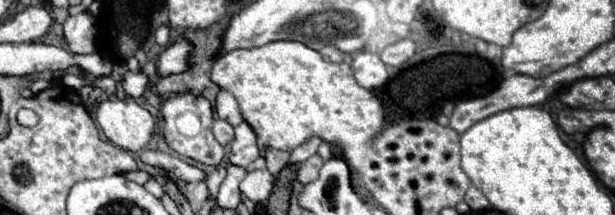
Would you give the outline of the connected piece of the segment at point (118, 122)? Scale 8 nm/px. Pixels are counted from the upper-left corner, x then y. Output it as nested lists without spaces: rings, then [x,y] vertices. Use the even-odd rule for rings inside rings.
[[[133,97],[107,99],[95,105],[97,123],[105,137],[125,151],[141,151],[153,135],[153,117]]]

